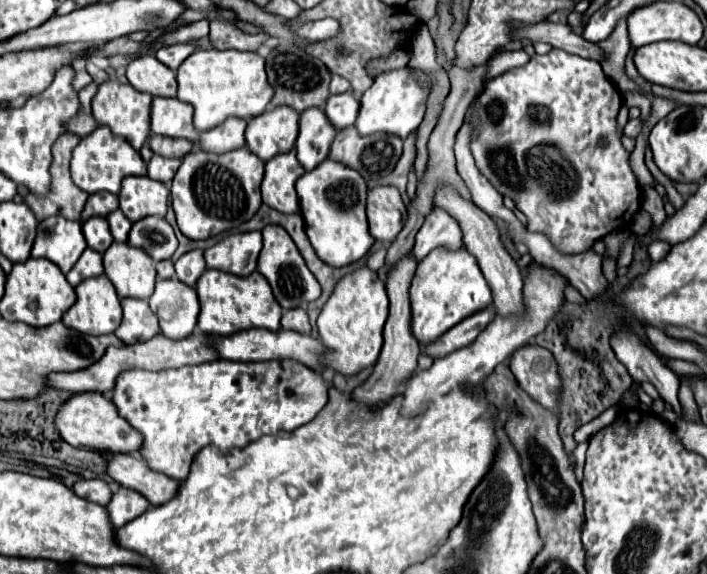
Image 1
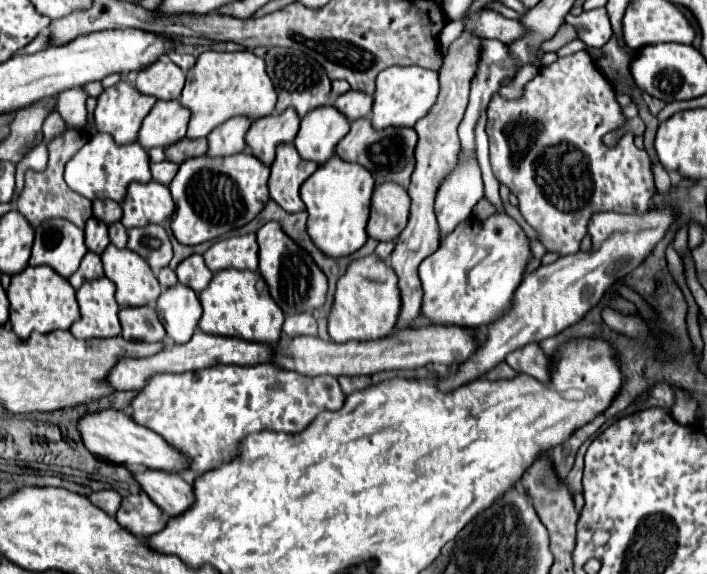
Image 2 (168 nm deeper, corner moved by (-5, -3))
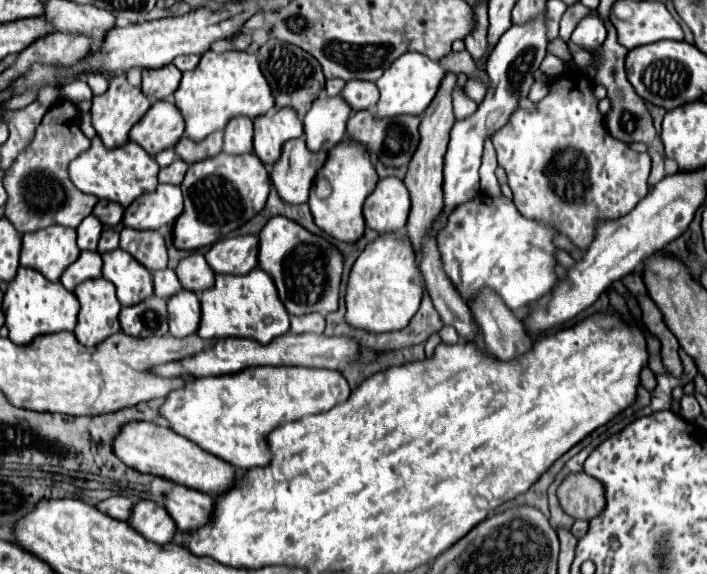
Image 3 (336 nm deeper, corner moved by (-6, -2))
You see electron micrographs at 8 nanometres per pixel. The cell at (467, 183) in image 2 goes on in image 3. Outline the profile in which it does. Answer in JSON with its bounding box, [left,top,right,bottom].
[444,9,548,215]

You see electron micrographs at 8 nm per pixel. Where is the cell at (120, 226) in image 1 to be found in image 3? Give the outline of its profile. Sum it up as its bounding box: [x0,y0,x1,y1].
[98,227,120,253]

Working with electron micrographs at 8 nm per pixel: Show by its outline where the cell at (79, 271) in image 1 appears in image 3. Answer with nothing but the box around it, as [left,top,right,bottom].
[60,251,102,291]

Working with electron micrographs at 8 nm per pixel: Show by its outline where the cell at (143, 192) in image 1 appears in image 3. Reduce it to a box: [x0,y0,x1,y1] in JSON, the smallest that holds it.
[122,185,182,229]

